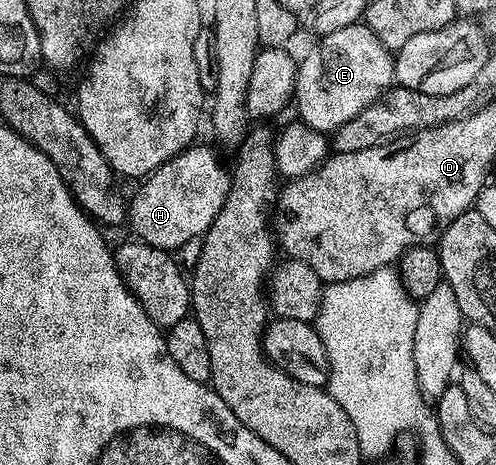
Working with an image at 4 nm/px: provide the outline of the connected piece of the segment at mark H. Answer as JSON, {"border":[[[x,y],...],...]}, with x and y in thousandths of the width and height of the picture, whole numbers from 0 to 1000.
{"border":[[[393,308],[335,346],[276,402],[282,404],[274,422],[264,422],[258,441],[258,471],[274,495],[272,512],[306,531],[355,544],[377,523],[397,520],[423,492],[456,441],[468,378],[462,361],[444,353],[442,338],[419,314]]]}

